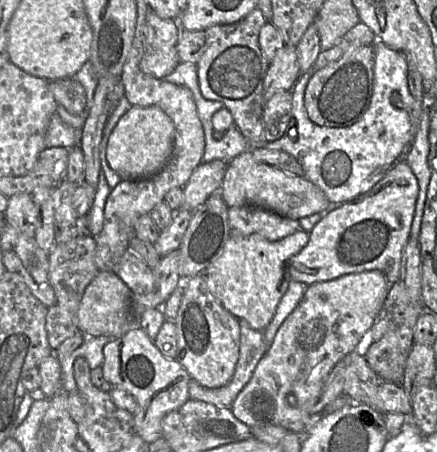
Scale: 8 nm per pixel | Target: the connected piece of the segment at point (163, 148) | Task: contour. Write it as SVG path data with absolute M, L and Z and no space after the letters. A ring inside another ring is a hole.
M132 106L113 129L106 149L111 169L122 180L139 180L157 174L169 161L174 140L174 125L158 106Z

